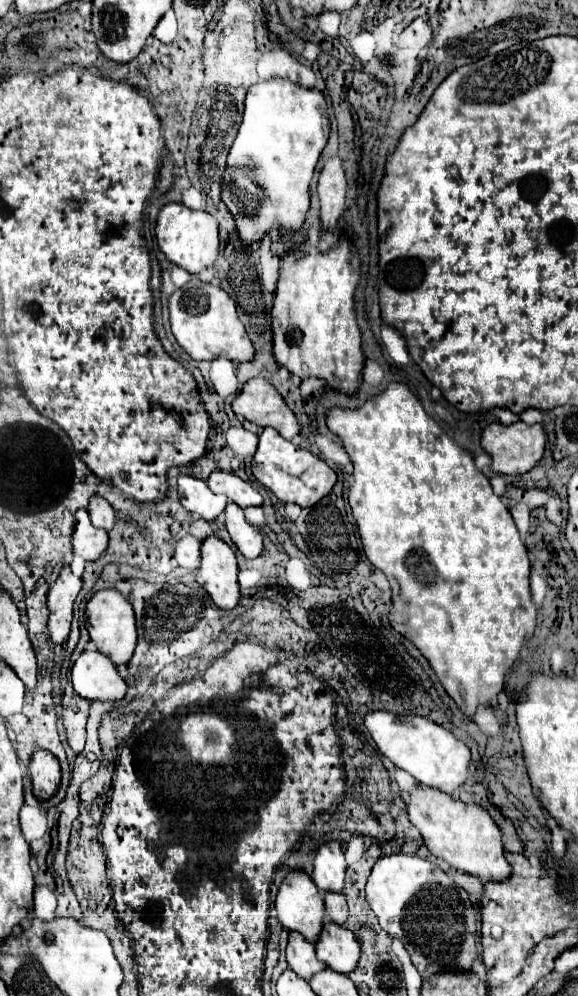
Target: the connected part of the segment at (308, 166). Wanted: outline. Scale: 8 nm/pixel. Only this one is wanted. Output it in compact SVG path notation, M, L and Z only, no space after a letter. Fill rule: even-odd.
M271 78L249 88L245 98L245 112L227 156L225 172L221 174L221 202L227 206L237 224L239 240L245 248L263 242L271 232L297 232L307 216L311 194L309 184L315 172L315 164L329 138L327 104L321 92L315 88L303 88L283 78Z

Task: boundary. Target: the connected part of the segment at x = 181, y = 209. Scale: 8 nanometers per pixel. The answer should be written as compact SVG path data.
M165 204L159 208L155 236L161 252L177 266L185 268L187 272L199 274L207 266L217 260L219 254L219 236L217 236L217 220L201 210L191 210L185 204Z

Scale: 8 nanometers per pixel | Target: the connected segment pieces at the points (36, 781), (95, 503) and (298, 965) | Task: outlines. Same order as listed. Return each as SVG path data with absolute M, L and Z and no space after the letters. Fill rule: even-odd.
M37 750L31 756L29 764L31 772L31 784L33 784L33 794L37 800L49 800L61 782L61 766L59 760L45 750Z
M93 494L91 500L89 500L89 506L87 506L87 512L91 516L93 526L105 528L105 530L113 528L113 524L115 524L115 512L113 512L111 504L105 498Z
M289 932L289 944L287 944L287 964L293 972L301 974L301 978L309 980L315 972L321 972L327 968L321 960L315 956L315 946L307 942L299 932Z

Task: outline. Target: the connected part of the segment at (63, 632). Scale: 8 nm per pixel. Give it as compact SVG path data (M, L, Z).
M65 566L55 580L55 584L47 592L47 606L49 606L49 630L51 640L55 644L63 644L71 630L71 616L73 616L73 602L83 586L83 580Z

